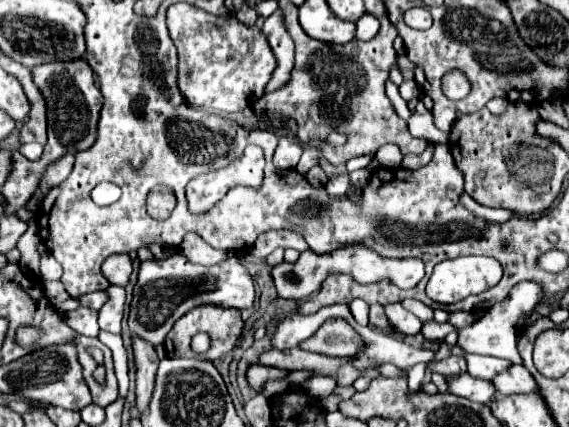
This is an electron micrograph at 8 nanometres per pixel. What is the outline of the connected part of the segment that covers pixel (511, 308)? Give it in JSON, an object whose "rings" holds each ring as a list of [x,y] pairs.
{"rings":[[[521,281],[517,283],[509,297],[505,301],[495,303],[477,323],[473,323],[471,327],[465,327],[459,331],[459,339],[457,345],[467,351],[467,353],[481,353],[481,355],[495,355],[495,357],[503,357],[503,359],[513,359],[515,363],[521,363],[519,351],[517,351],[517,329],[513,327],[519,317],[523,317],[525,313],[531,313],[537,305],[537,301],[541,299],[541,289],[537,285],[533,285],[531,281]]]}

